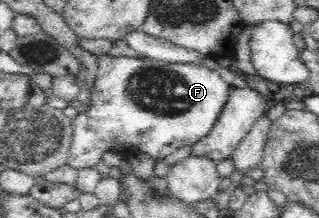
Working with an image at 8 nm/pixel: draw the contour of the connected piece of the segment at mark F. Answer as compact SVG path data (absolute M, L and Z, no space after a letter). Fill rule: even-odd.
M101 56L92 94L92 108L71 122L73 143L68 164L80 168L92 168L100 162L106 150L113 150L112 144L120 140L130 147L130 156L139 150L150 154L152 158L165 159L178 148L193 145L211 131L220 117L232 88L222 79L222 75L213 69L195 64L174 64L159 60Z

